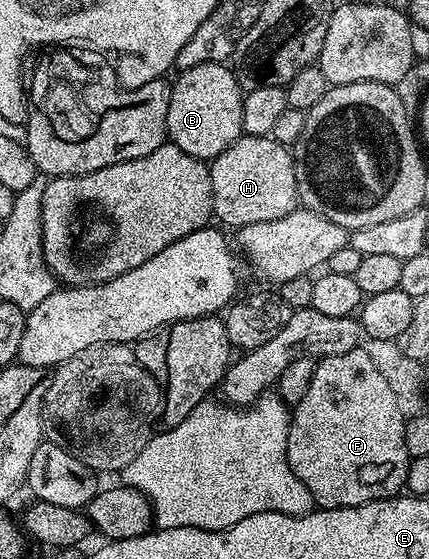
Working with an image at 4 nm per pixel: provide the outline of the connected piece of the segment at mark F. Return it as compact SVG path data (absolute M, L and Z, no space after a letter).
M357 349L350 353L323 356L316 363L316 368L310 381L310 389L306 393L306 397L302 397L302 401L295 404L294 410L290 415L290 422L288 424L288 460L290 461L290 469L296 474L298 481L302 481L302 485L306 485L306 489L310 489L312 502L320 509L330 507L357 507L375 499L387 499L395 496L404 487L406 473L408 472L409 458L406 453L404 421L405 417L401 410L398 409L397 398L393 390L390 389L389 382L382 377L382 373L379 372L378 366L374 365L374 361L370 359L368 352L363 349Z

